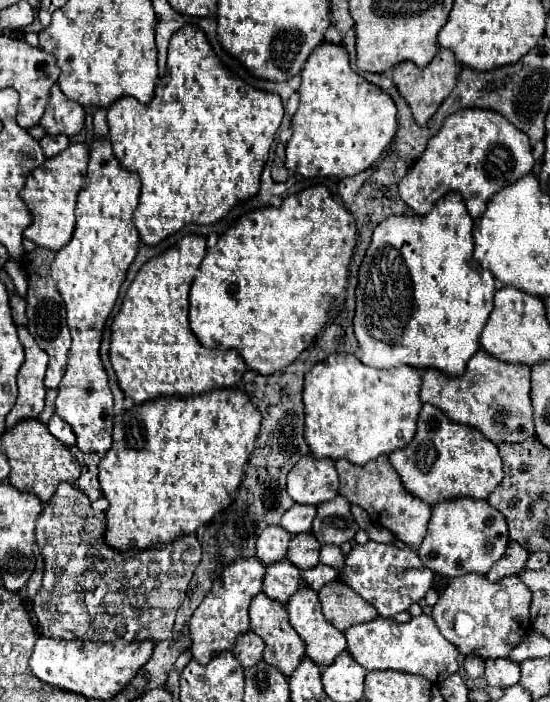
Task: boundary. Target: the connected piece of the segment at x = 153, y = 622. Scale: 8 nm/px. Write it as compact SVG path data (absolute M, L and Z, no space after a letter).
M60 484L54 498L44 506L36 524L36 542L44 556L44 580L34 598L34 614L44 636L56 640L164 640L172 636L172 624L178 608L158 608L158 570L160 546L144 552L118 552L104 542L106 514L90 506L90 500L72 484Z

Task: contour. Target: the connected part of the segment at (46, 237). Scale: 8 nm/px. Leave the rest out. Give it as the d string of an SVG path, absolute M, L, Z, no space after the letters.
M70 144L64 152L60 152L58 156L46 158L42 166L38 166L36 170L28 174L26 186L20 192L20 196L26 202L28 210L32 212L34 222L24 232L24 238L32 240L36 246L44 246L54 252L58 252L64 244L68 244L74 232L76 196L86 180L88 158L90 158L90 152L84 144Z

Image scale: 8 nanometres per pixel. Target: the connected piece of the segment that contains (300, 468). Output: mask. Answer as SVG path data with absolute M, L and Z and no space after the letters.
M302 456L288 474L288 494L298 504L318 506L338 496L338 474L334 460Z

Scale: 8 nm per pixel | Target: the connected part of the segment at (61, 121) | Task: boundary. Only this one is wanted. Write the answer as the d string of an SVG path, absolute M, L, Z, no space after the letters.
M58 84L50 88L50 100L40 118L40 126L46 134L64 134L76 136L84 128L84 108L78 102L72 102L64 96Z

